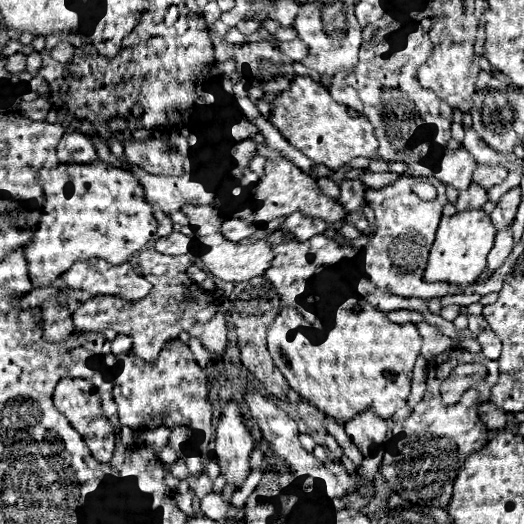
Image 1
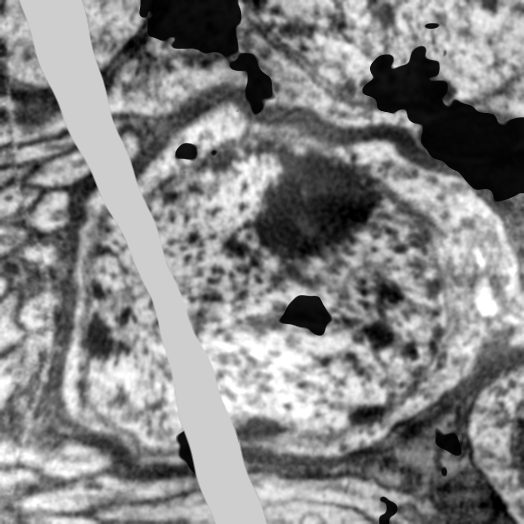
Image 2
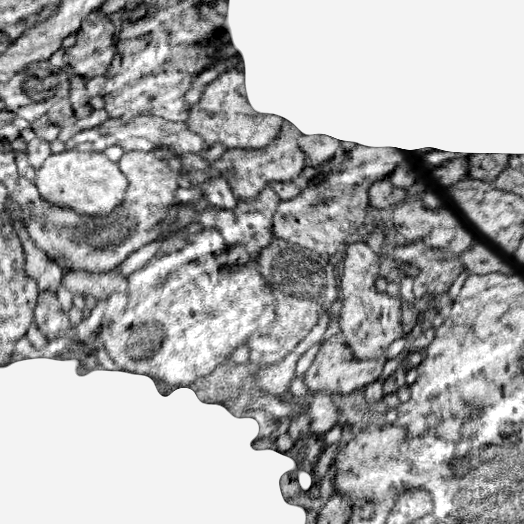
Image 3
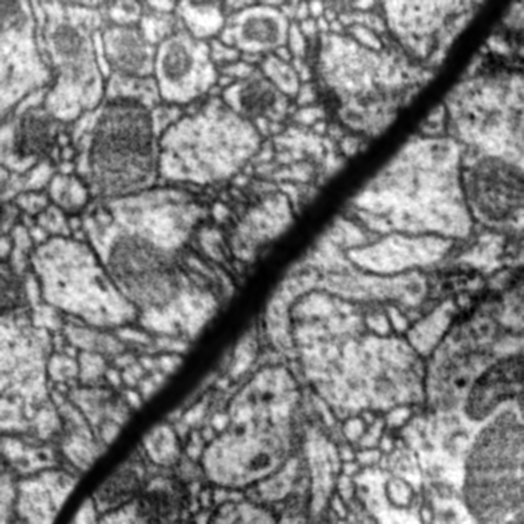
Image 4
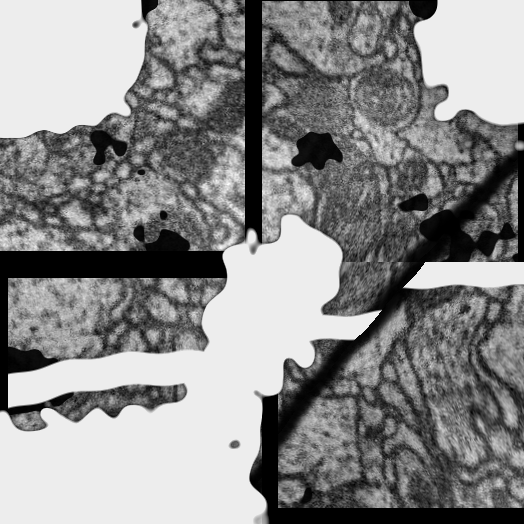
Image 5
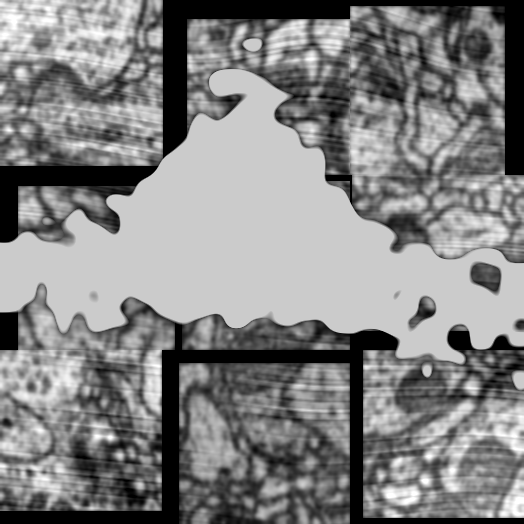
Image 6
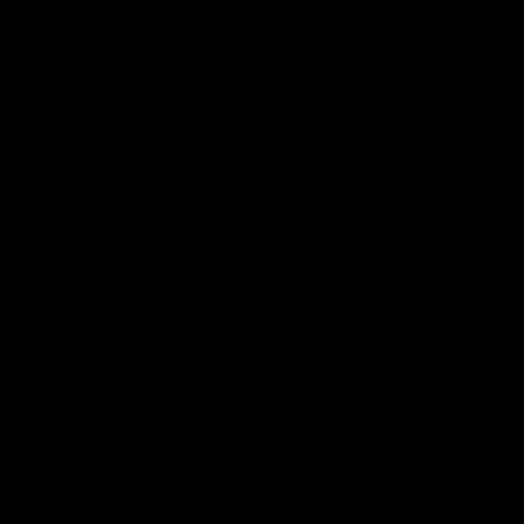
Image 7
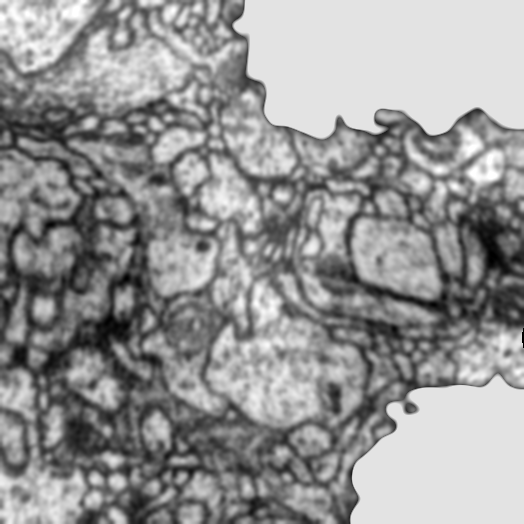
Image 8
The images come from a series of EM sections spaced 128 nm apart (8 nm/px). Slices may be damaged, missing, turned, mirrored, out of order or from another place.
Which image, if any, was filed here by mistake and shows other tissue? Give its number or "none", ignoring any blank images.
2

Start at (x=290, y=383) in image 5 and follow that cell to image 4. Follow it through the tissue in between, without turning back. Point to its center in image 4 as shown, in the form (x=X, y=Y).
(x=211, y=243)

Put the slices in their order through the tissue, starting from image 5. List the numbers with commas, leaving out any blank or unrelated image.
5, 4, 1, 8, 3, 6

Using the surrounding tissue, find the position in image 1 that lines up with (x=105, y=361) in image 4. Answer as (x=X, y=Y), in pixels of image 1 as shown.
(x=444, y=327)

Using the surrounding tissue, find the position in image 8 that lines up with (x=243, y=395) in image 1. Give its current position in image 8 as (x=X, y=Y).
(x=172, y=425)

